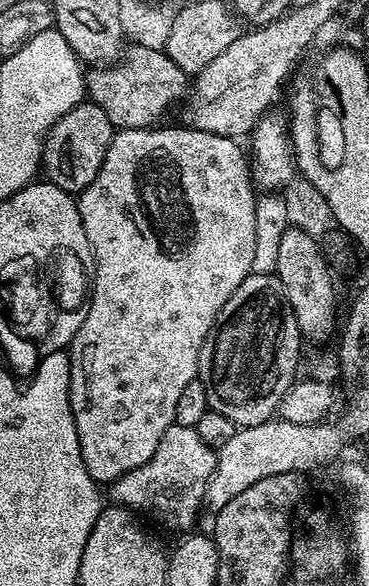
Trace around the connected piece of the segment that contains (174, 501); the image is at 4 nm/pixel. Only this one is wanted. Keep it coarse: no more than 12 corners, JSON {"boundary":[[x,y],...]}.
{"boundary":[[171,426],[112,502],[192,532],[217,451]]}

